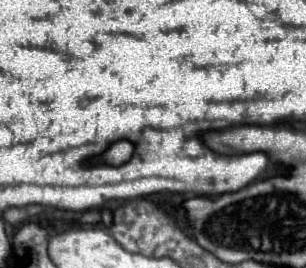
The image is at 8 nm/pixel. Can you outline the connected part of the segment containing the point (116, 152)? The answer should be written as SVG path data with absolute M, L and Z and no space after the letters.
M112 142L112 146L108 146L108 150L104 154L100 154L100 158L92 158L92 164L108 164L108 166L120 166L124 162L128 162L128 158L132 158L134 154L132 142Z

